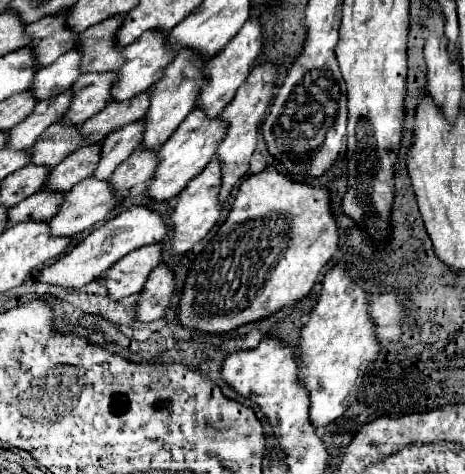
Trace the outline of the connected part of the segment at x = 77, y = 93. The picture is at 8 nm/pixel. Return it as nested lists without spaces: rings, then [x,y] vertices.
[[[83,73],[77,77],[75,85],[71,85],[73,99],[71,109],[63,115],[63,123],[79,125],[97,115],[107,103],[111,85],[115,81],[115,73]]]

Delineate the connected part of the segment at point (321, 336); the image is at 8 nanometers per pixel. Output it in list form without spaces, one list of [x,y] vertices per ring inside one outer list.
[[[333,267],[323,279],[323,291],[309,315],[309,321],[301,327],[301,353],[297,357],[299,381],[309,393],[309,417],[315,429],[327,427],[345,413],[357,397],[369,363],[373,363],[379,353],[375,325],[369,321],[367,307],[363,283],[351,279],[345,267]]]

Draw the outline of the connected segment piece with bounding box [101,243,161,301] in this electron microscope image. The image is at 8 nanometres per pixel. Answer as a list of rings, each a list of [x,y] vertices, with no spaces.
[[[147,245],[143,249],[135,249],[123,257],[123,261],[115,261],[107,273],[101,275],[105,279],[105,287],[111,301],[119,301],[133,293],[139,293],[147,281],[147,275],[159,265],[161,245]]]

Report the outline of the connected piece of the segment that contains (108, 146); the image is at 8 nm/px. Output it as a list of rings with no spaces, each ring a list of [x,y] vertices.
[[[141,121],[129,123],[123,129],[117,129],[115,133],[111,133],[101,145],[99,163],[93,177],[99,181],[107,181],[115,171],[115,167],[121,165],[139,147],[141,135],[143,135]]]

